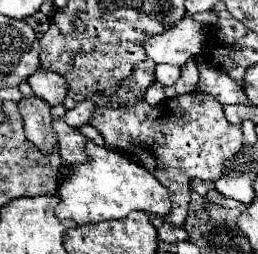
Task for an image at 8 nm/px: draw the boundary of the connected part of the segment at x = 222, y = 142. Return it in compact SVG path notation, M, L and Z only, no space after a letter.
M200 91L178 95L162 105L150 105L146 99L134 107L96 107L90 125L104 137L108 147L114 147L134 163L156 175L170 191L172 211L164 217L154 215L158 221L168 221L182 227L190 201L190 179L218 179L222 163L242 149L242 127L228 123L222 105L216 97Z

